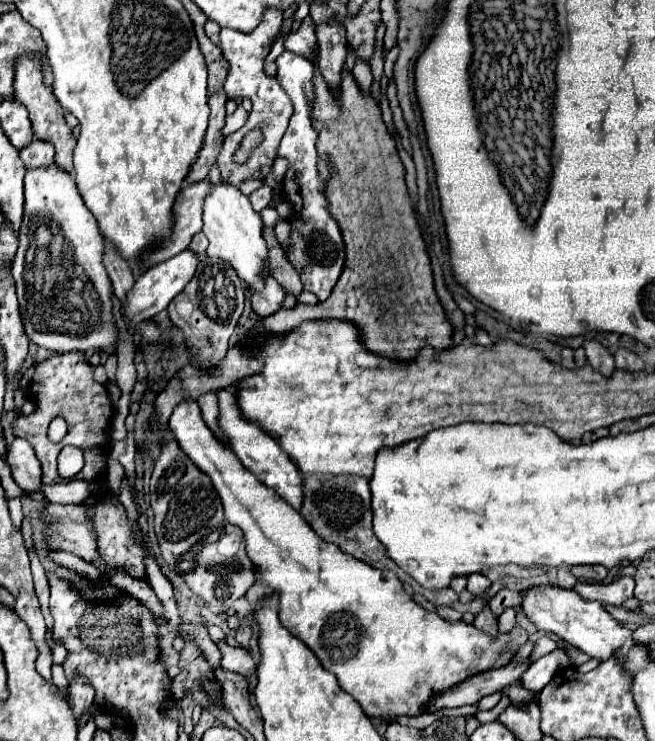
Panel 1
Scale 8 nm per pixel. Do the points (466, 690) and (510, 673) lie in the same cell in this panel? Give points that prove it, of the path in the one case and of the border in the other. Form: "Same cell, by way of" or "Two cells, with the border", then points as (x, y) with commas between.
Same cell, by way of (482, 685)

